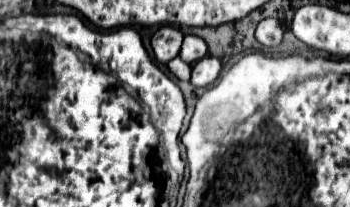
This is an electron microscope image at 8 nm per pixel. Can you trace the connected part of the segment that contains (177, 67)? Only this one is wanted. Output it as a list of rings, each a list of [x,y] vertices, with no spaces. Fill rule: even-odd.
[[[175,57],[173,61],[169,61],[167,65],[169,65],[169,71],[171,71],[177,79],[189,81],[189,77],[191,77],[191,65],[187,65],[185,61],[181,61],[179,57]]]

